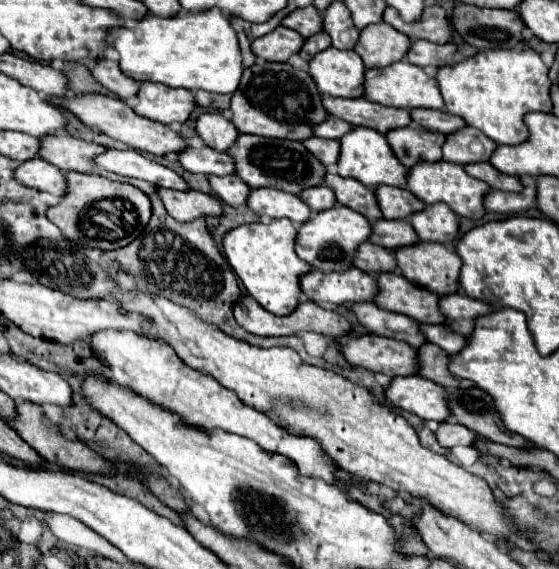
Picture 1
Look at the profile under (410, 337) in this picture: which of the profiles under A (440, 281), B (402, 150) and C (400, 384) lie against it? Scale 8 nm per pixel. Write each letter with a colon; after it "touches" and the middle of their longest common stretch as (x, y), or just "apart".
A: apart
B: apart
C: apart

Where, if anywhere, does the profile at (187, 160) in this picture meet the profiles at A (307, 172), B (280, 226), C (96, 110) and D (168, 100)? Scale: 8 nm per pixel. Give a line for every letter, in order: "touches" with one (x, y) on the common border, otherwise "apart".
A: touches (233, 160)
B: apart
C: touches (181, 151)
D: apart

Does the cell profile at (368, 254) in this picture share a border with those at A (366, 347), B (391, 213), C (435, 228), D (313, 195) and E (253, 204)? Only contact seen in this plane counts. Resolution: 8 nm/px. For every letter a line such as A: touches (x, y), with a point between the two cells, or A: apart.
A: apart
B: apart
C: apart
D: apart
E: apart

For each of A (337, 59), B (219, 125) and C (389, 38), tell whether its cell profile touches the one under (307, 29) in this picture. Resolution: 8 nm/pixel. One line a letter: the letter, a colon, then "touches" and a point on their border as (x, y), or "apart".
A: apart
B: apart
C: apart

